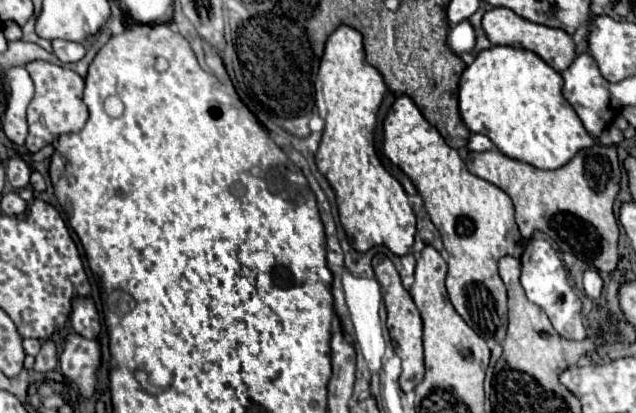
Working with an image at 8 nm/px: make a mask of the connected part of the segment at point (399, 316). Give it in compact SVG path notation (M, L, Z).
M376 255L372 259L372 267L374 267L374 273L376 273L376 279L384 291L384 305L386 305L386 311L388 311L388 331L390 331L390 337L396 345L396 353L400 355L402 359L402 373L400 373L400 387L404 393L412 391L424 377L424 359L422 359L422 319L420 319L420 313L410 297L410 293L402 287L402 281L400 281L400 275L394 267L394 263L386 257L386 255Z

